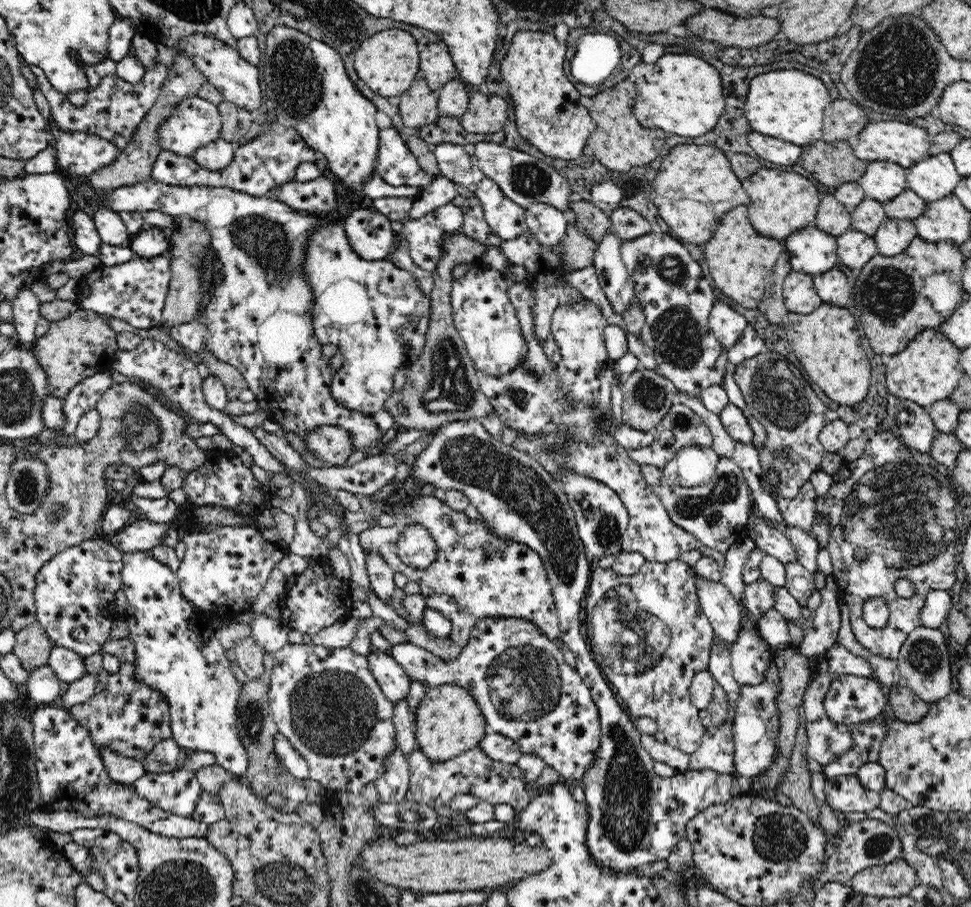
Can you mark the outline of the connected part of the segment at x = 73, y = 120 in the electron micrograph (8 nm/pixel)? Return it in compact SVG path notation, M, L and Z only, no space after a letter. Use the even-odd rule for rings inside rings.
M158 62L152 70L147 70L140 84L129 84L116 74L110 74L93 90L88 90L87 101L84 106L76 107L69 98L60 95L50 85L45 72L40 67L29 65L30 70L37 77L37 84L42 95L48 99L51 108L51 121L63 133L83 132L94 134L100 138L113 142L118 150L124 150L124 146L130 142L132 134L136 132L136 126L140 124L144 114L154 106L156 99L162 92L164 82L168 80L168 71L162 63Z

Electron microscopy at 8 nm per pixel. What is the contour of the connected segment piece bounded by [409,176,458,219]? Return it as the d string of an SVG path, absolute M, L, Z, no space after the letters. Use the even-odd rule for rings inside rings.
M436 176L432 184L422 188L419 197L413 201L409 219L416 219L434 208L451 203L458 195L457 185L445 176Z

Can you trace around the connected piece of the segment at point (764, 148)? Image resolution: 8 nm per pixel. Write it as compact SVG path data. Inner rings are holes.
M752 131L749 134L750 146L756 151L756 154L780 166L792 166L800 162L803 146L786 142L785 140L764 136Z

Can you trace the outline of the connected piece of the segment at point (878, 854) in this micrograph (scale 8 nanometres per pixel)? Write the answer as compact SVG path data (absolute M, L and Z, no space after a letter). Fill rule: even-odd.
M867 817L866 819L852 823L851 826L844 826L843 835L837 842L837 846L832 845L832 840L828 838L826 847L826 870L817 878L816 889L826 885L826 882L834 881L842 884L849 884L850 878L858 874L861 870L871 866L884 865L895 862L902 856L903 846L900 842L898 831L884 821Z

